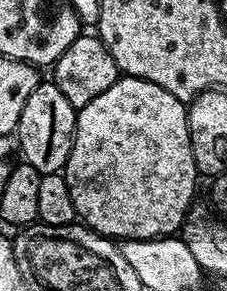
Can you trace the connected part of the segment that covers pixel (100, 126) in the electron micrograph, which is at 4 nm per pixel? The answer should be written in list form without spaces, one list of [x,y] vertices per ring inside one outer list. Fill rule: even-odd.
[[[118,76],[117,82],[107,87],[103,95],[95,95],[91,103],[77,110],[77,130],[63,172],[77,216],[93,232],[127,241],[176,234],[194,204],[193,192],[199,180],[189,138],[186,102],[175,99],[175,95],[150,81]]]

